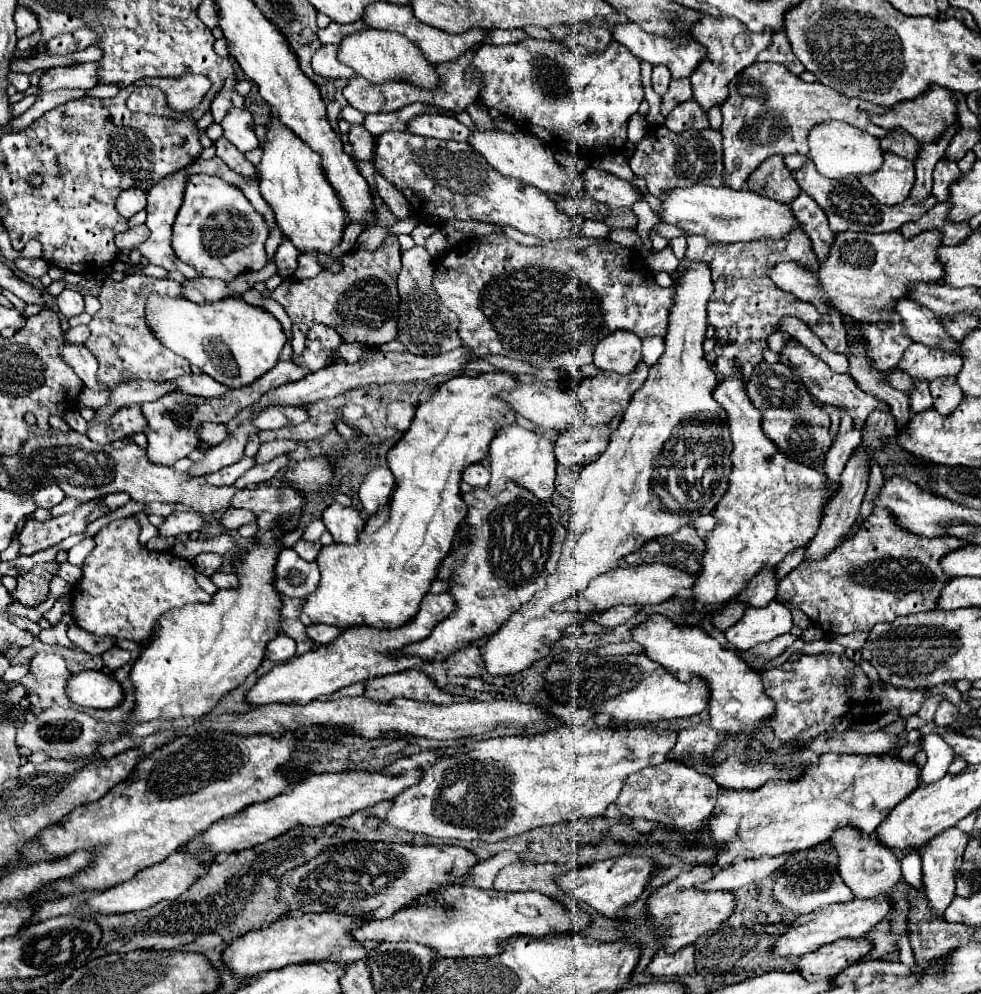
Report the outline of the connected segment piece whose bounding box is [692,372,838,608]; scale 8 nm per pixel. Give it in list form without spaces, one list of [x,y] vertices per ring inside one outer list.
[[[738,372],[718,384],[714,398],[728,412],[734,466],[730,486],[722,496],[732,502],[722,500],[714,512],[718,524],[706,536],[706,554],[692,588],[698,606],[712,608],[728,604],[760,570],[776,566],[788,552],[806,546],[820,528],[826,504],[838,492],[838,486],[832,486],[824,474],[788,460],[766,438],[760,426],[762,414],[752,406]]]

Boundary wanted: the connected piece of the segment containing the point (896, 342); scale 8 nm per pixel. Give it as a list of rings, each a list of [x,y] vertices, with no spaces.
[[[896,316],[886,330],[880,326],[868,326],[864,340],[868,340],[868,356],[872,358],[874,368],[880,372],[892,370],[900,362],[904,350],[912,344],[912,338],[904,334],[900,316]]]

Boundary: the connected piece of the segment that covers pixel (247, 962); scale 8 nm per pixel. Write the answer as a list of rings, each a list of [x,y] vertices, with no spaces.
[[[344,914],[284,916],[282,920],[274,922],[264,930],[254,930],[234,940],[224,950],[224,960],[226,964],[230,964],[230,970],[242,978],[252,978],[258,976],[260,972],[278,970],[288,964],[302,964],[302,962],[328,960],[328,962],[352,964],[370,952],[368,944],[348,938],[348,934],[352,934],[356,926],[360,926],[360,922],[356,922],[356,918],[344,918]]]

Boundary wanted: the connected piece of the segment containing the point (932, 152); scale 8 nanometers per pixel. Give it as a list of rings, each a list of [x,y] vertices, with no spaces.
[[[950,126],[946,130],[946,134],[938,140],[938,142],[932,142],[932,144],[924,144],[922,150],[920,150],[920,156],[918,160],[914,162],[916,166],[916,184],[910,192],[910,198],[920,202],[922,198],[928,198],[928,194],[932,194],[932,172],[934,172],[934,166],[936,162],[944,156],[944,150],[948,146],[948,142],[952,140],[952,136],[958,132],[956,126]]]

